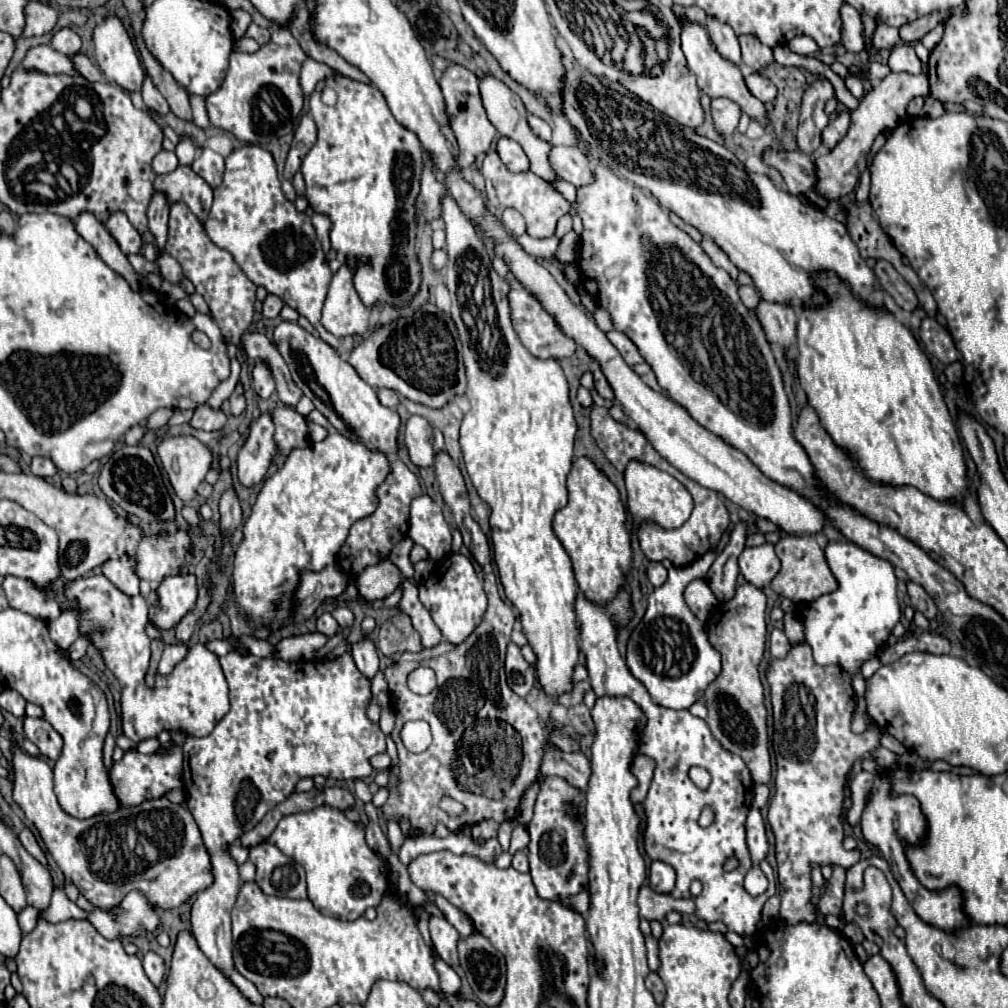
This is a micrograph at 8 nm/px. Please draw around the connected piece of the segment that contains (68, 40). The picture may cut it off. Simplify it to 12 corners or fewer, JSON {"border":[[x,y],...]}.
{"border":[[71,28],[53,36],[51,46],[65,56],[81,52],[81,38]]}

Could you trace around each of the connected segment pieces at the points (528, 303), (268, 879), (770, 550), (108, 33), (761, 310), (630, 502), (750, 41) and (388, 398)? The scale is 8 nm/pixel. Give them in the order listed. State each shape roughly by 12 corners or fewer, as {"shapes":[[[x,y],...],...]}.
{"shapes":[[[531,290],[509,292],[515,332],[537,358],[573,356],[577,344]],[[249,848],[265,894],[307,898],[305,870],[279,848]],[[773,544],[745,548],[739,568],[747,582],[765,588],[779,572]],[[117,16],[93,30],[95,60],[117,86],[141,90],[145,70]],[[761,300],[755,314],[767,338],[785,350],[795,342],[797,314]],[[631,460],[625,468],[631,526],[683,526],[691,494],[677,478]],[[751,34],[739,36],[743,62],[753,70],[773,62],[771,48]],[[379,388],[377,398],[383,406],[395,408],[397,394],[389,388]]]}

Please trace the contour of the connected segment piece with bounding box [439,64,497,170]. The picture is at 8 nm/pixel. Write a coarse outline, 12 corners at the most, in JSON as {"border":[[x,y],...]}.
{"border":[[451,64],[439,86],[469,168],[497,136],[479,98],[479,78]]}

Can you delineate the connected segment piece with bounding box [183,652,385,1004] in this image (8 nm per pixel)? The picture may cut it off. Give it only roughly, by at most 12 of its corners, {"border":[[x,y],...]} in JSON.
{"border":[[351,654],[219,658],[231,710],[183,744],[215,882],[191,908],[231,958],[225,852],[301,778],[363,780],[385,752]]}

